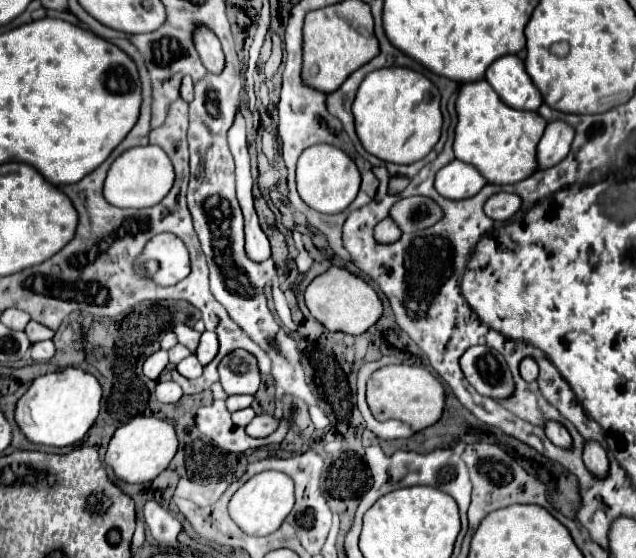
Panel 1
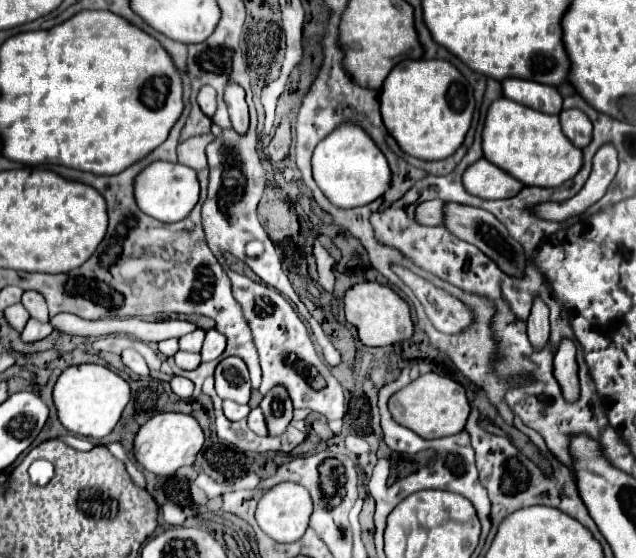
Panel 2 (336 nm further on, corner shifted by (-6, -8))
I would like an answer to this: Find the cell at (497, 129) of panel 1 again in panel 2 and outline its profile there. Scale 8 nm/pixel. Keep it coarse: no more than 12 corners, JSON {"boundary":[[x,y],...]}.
{"boundary":[[508,98],[488,108],[486,160],[526,186],[582,168],[558,116]]}

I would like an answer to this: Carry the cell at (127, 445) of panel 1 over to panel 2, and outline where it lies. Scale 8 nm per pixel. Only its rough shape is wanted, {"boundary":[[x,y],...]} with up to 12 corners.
{"boundary":[[152,416],[136,434],[142,468],[172,476],[204,444],[194,416]]}

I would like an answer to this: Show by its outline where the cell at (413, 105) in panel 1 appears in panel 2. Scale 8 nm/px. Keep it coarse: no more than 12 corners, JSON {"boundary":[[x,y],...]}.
{"boundary":[[402,60],[380,92],[400,148],[452,156],[474,90],[446,60]]}

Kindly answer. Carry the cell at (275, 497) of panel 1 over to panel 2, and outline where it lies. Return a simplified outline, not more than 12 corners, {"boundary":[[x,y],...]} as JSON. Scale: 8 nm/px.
{"boundary":[[294,482],[270,488],[256,522],[276,542],[304,536],[310,492]]}

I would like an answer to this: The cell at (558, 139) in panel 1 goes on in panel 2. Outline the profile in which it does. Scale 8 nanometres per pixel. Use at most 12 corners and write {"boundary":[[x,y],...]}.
{"boundary":[[578,108],[562,110],[564,134],[578,148],[592,140],[592,122]]}

